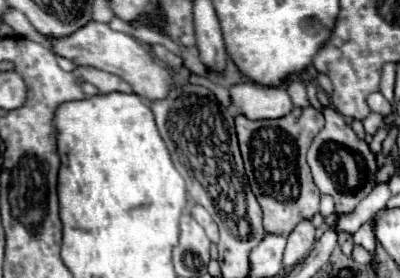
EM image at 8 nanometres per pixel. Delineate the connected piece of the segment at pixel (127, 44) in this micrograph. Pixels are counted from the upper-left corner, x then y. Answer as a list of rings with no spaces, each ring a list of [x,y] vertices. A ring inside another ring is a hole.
[[[88,22],[88,26],[82,26],[80,30],[64,36],[64,38],[48,38],[52,44],[52,52],[56,56],[72,60],[76,66],[92,66],[98,70],[104,70],[108,74],[120,76],[124,82],[132,86],[132,90],[142,96],[144,100],[162,100],[170,88],[172,88],[172,78],[168,68],[158,66],[152,56],[146,52],[142,44],[138,44],[132,36],[124,32],[112,30],[108,24],[102,22]]]

